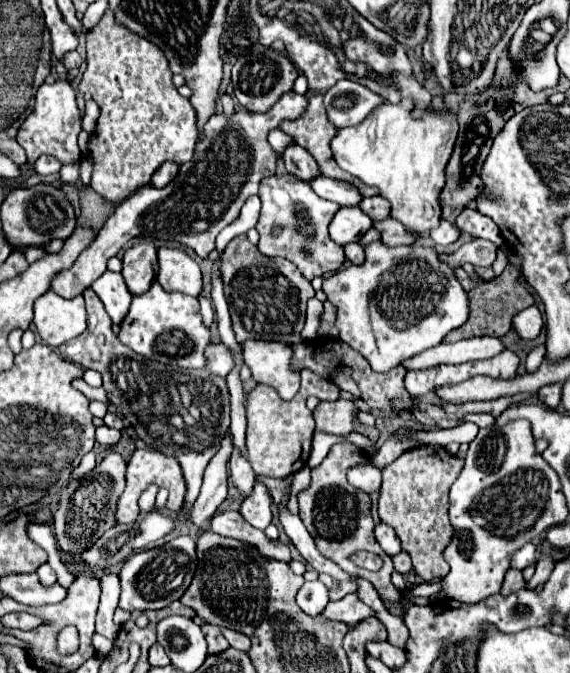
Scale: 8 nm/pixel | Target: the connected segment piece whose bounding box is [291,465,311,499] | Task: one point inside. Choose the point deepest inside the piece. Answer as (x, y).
(302, 479)

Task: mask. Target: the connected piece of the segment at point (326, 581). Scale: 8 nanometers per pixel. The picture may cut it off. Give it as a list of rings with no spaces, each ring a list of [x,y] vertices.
[[[319,575],[319,581],[329,589],[329,599],[331,599],[331,601],[337,601],[337,599],[345,597],[347,593],[355,593],[355,589],[357,589],[355,583],[335,581],[335,579],[331,579],[329,575]]]

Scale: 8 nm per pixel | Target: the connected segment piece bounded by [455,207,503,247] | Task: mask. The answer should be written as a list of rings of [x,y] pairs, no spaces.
[[[465,207],[465,209],[459,213],[455,225],[457,225],[461,231],[469,233],[471,237],[487,239],[487,241],[495,243],[497,247],[503,243],[501,231],[499,231],[499,227],[493,223],[493,219],[487,219],[487,215],[479,213],[479,211],[473,209],[473,207]]]

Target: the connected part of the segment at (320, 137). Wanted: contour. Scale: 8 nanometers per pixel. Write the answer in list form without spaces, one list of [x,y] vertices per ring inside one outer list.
[[[321,93],[311,95],[309,105],[307,105],[307,109],[303,111],[303,115],[299,115],[299,119],[285,119],[285,123],[281,123],[279,129],[281,129],[283,133],[287,133],[289,137],[293,137],[293,141],[295,141],[297,145],[305,147],[305,149],[315,157],[315,161],[319,163],[321,175],[331,177],[331,179],[339,179],[339,181],[347,181],[347,183],[355,185],[363,197],[373,197],[373,195],[377,195],[377,189],[375,189],[375,187],[367,187],[365,183],[361,183],[361,181],[355,179],[353,175],[347,175],[345,171],[341,171],[339,165],[335,163],[335,159],[333,159],[333,155],[331,155],[331,149],[329,149],[329,141],[333,139],[333,135],[337,133],[337,129],[327,121],[325,107],[323,107],[323,95],[321,95]]]

